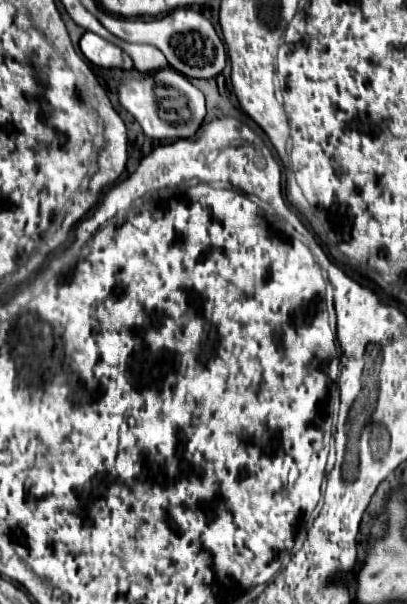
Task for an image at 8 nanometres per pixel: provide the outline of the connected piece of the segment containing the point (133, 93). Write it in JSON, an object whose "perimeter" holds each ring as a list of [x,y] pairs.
{"perimeter":[[[174,68],[154,72],[142,80],[122,80],[122,84],[118,86],[118,94],[120,104],[140,122],[144,134],[156,140],[192,138],[206,116],[204,94]]]}

